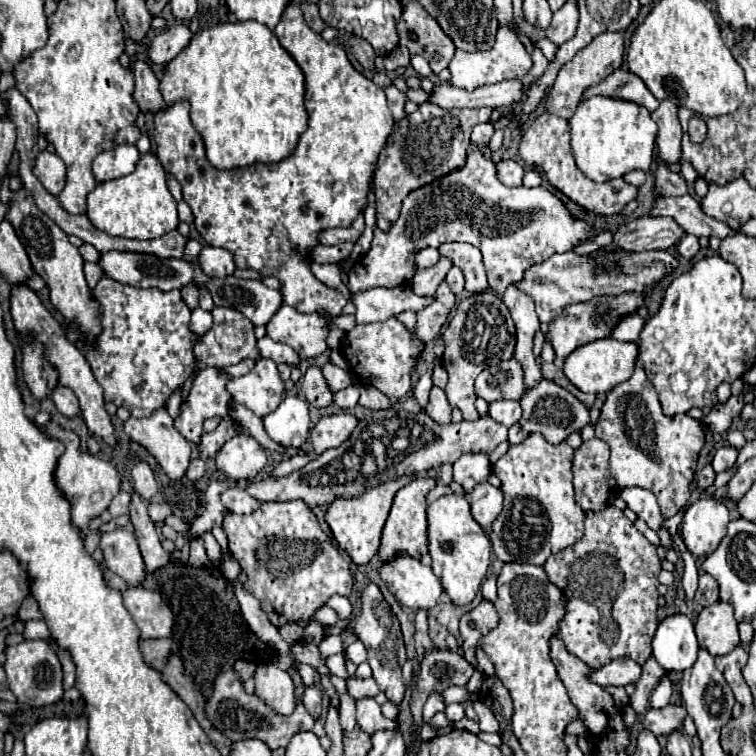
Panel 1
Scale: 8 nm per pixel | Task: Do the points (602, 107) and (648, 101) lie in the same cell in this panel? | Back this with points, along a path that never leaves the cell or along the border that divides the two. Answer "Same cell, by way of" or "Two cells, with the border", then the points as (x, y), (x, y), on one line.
Two cells, with the border (581, 101), (592, 96), (606, 96), (606, 98), (639, 104), (647, 108), (651, 113)

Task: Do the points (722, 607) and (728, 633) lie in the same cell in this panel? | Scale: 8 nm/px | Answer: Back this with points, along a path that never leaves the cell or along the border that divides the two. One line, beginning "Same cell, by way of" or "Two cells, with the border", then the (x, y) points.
Same cell, by way of (723, 620)

